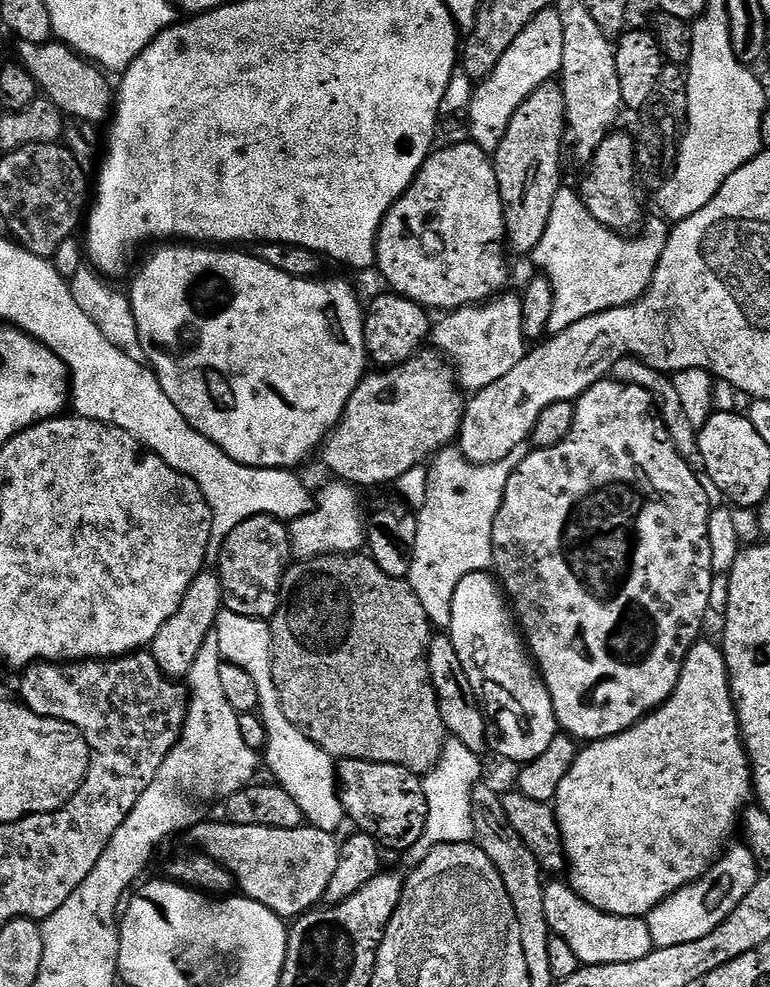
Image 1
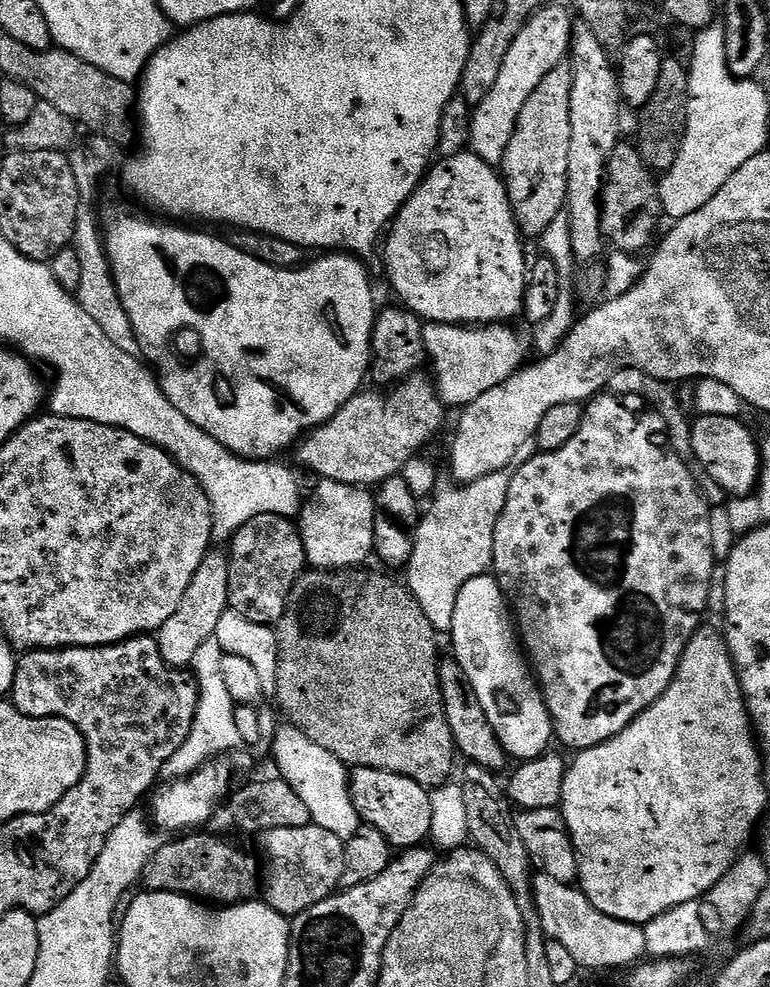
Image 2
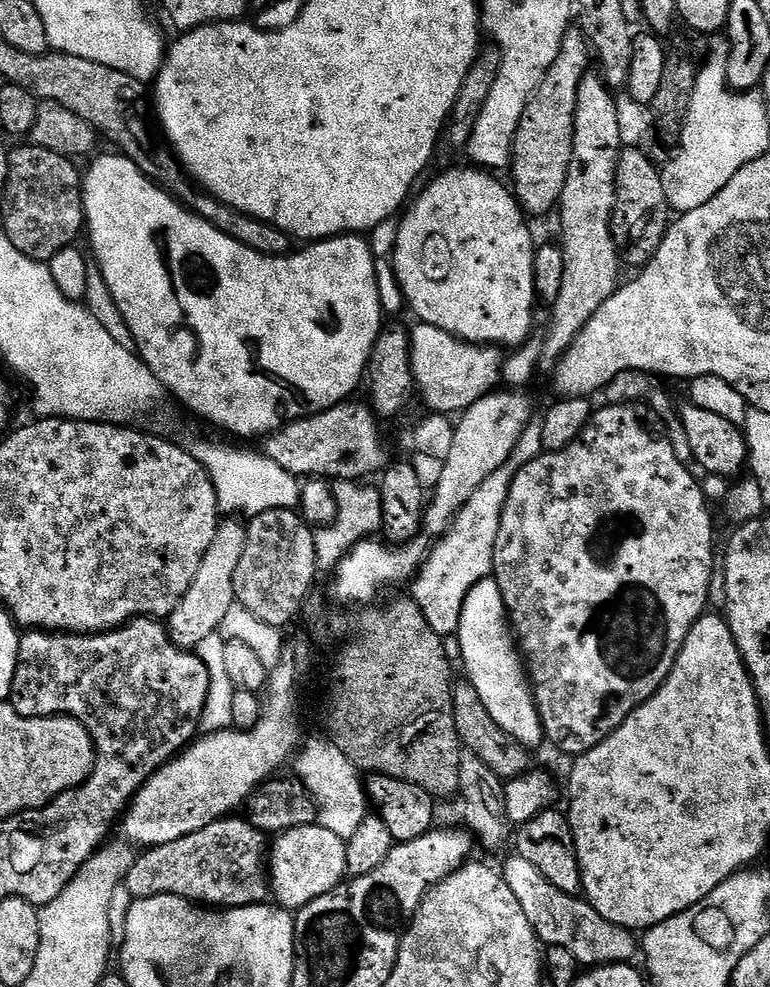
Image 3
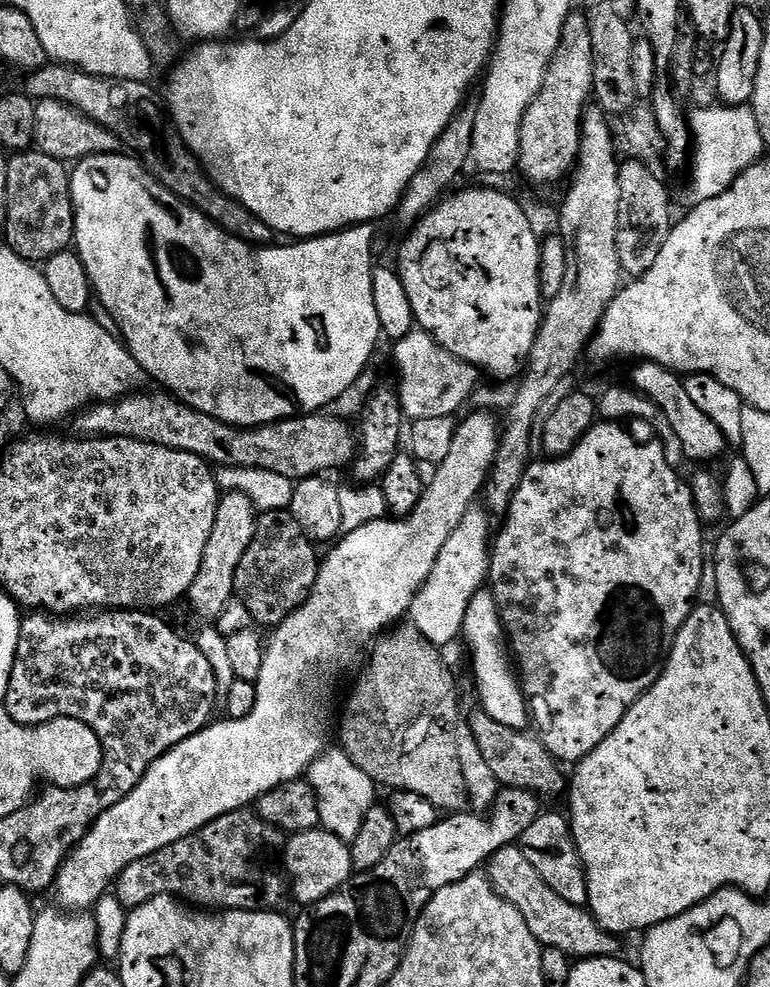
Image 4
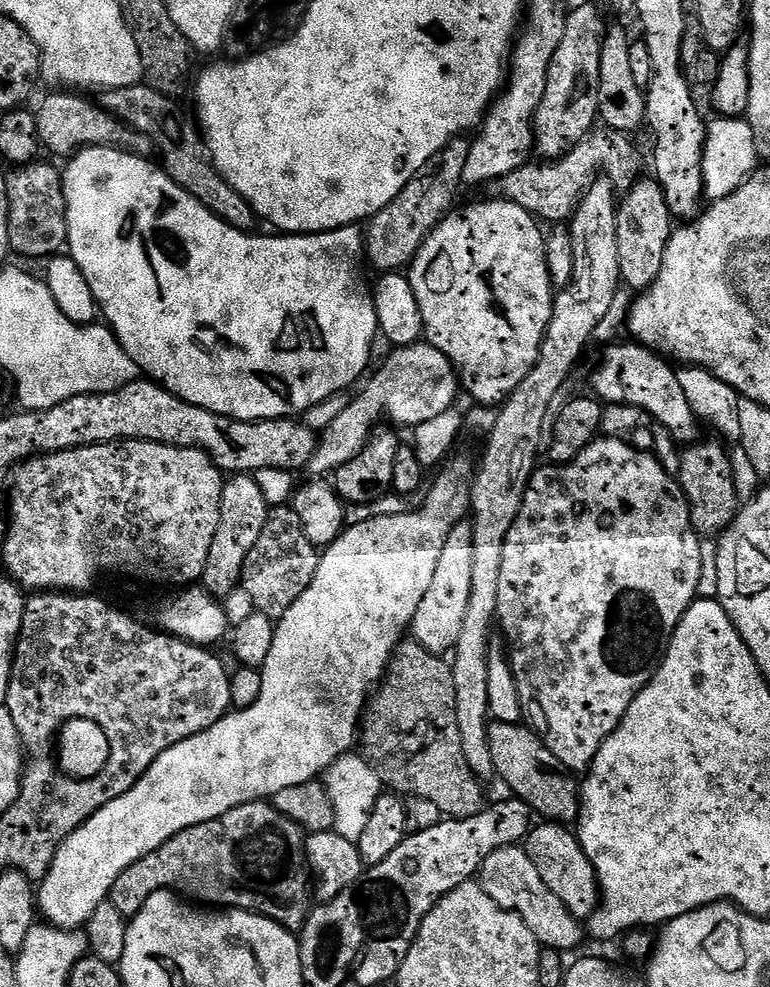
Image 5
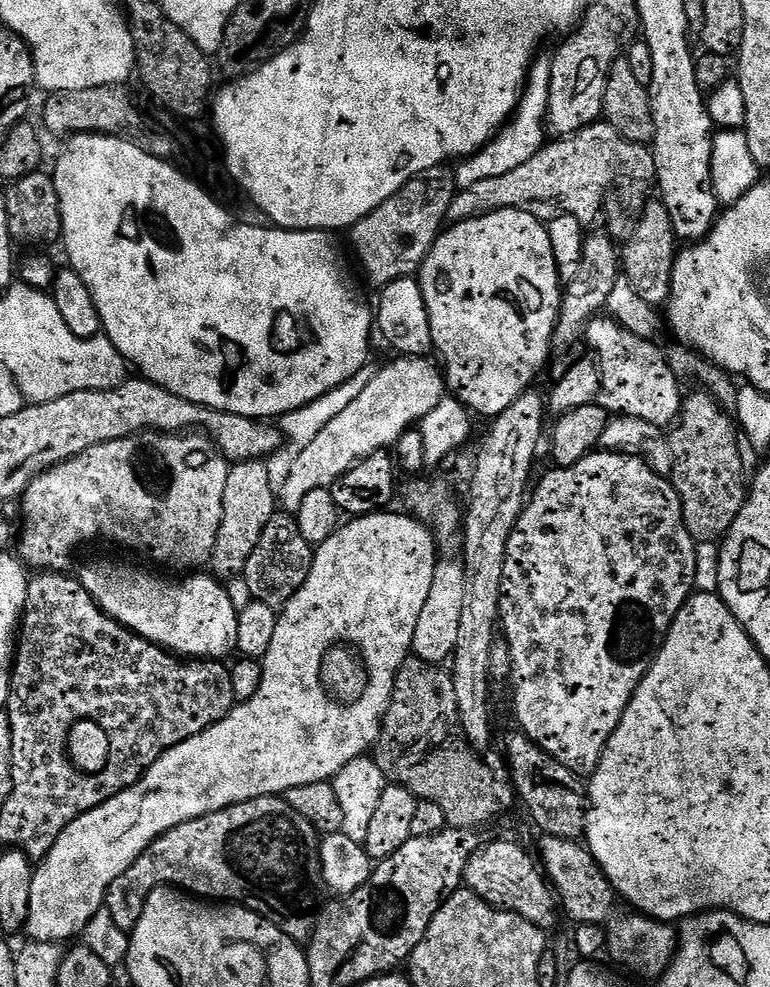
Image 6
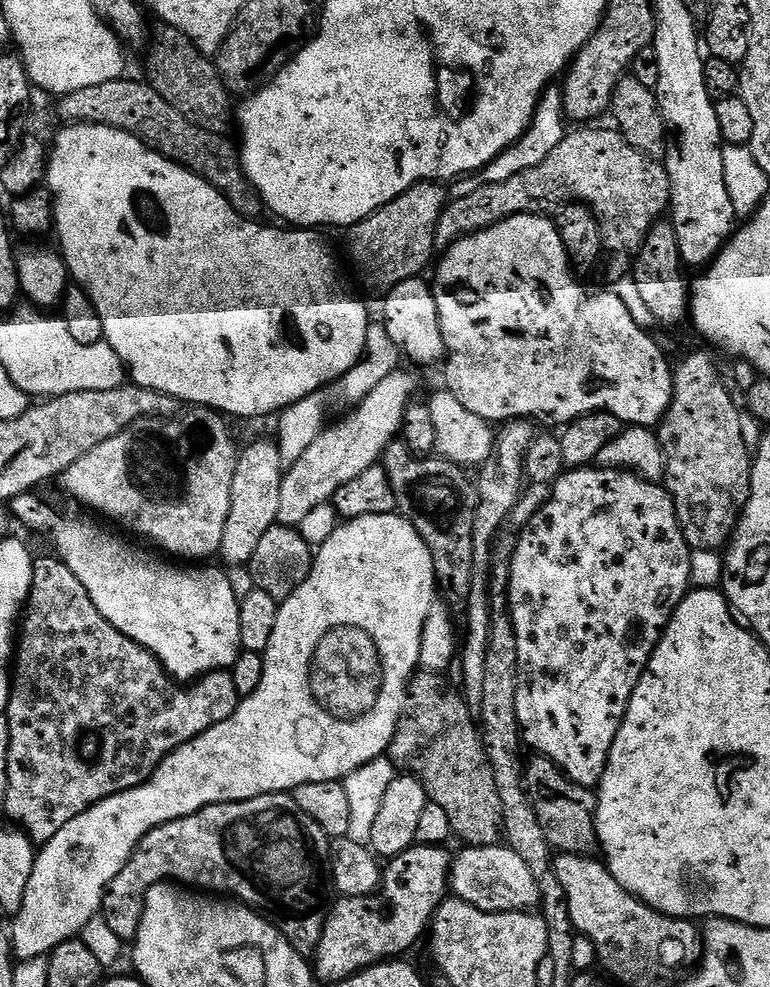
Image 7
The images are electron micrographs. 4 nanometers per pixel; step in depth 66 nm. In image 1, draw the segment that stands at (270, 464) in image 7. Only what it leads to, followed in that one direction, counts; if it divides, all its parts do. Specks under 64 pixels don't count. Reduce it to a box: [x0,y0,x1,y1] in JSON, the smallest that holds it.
[150,571,223,677]

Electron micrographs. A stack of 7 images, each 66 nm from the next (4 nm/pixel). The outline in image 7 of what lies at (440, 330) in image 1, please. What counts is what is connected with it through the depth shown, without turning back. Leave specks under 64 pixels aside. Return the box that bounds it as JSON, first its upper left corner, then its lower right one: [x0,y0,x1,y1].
[278,370,416,526]

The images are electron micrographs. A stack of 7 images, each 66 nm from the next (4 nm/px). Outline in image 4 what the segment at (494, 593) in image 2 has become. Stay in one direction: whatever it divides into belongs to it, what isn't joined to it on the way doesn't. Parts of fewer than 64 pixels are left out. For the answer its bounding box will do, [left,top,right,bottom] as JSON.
[462,590,530,729]

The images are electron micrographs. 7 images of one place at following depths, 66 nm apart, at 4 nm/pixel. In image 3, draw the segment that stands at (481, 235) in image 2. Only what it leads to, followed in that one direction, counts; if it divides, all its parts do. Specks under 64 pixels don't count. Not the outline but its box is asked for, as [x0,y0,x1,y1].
[390,166,538,350]

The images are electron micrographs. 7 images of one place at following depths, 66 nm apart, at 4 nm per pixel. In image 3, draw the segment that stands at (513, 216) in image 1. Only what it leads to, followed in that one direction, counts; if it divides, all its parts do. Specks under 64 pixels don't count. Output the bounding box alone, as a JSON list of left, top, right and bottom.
[510,27,590,217]

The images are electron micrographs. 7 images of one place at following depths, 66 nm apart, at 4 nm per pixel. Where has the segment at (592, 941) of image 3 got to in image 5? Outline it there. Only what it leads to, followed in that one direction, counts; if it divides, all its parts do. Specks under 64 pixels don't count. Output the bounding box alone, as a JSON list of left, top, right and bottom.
[478,847,586,954]

